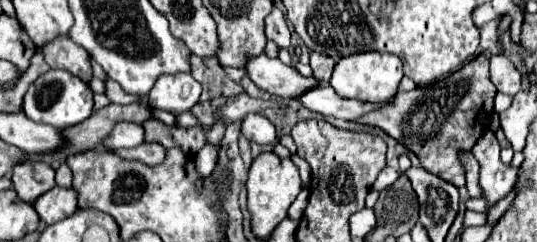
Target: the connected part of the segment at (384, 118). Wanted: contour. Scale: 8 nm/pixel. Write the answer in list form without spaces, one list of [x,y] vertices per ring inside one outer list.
[[[486,50],[478,58],[450,74],[448,78],[442,78],[426,86],[416,86],[412,92],[398,92],[386,106],[380,106],[370,114],[364,114],[356,122],[378,126],[396,142],[412,150],[418,156],[424,170],[460,188],[466,184],[466,178],[464,166],[458,158],[458,150],[472,150],[474,142],[478,142],[478,138],[488,128],[488,120],[492,116],[496,90],[490,82],[488,62],[490,52]]]

